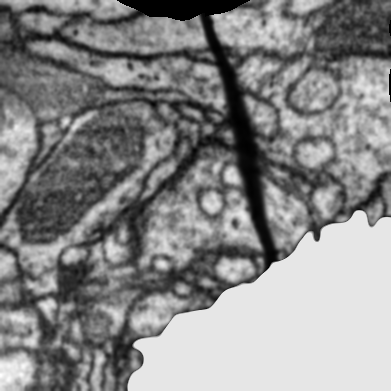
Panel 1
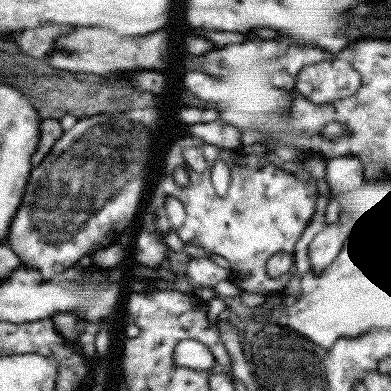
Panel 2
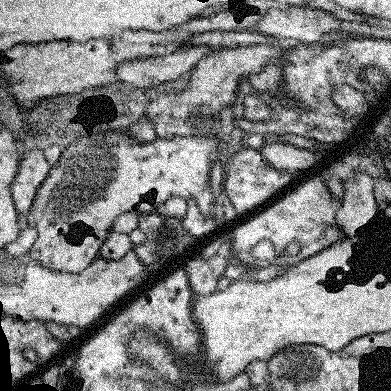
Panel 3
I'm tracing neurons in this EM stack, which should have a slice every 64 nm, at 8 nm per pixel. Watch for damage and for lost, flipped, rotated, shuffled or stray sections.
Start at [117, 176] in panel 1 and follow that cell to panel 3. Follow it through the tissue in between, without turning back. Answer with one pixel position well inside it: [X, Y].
[99, 178]

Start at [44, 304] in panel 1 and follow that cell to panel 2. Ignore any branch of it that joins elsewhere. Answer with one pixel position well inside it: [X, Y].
[64, 322]

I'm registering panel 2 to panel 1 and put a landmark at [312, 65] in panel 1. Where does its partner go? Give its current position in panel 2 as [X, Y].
[325, 56]

